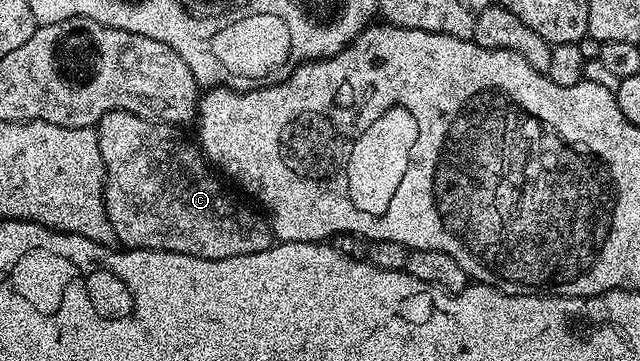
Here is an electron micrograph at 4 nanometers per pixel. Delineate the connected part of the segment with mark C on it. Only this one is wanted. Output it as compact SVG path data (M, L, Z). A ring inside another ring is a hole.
M113 110L99 119L97 131L101 162L105 166L105 210L109 214L109 222L113 222L113 234L117 234L124 249L144 248L154 252L176 252L206 260L220 260L257 254L271 247L273 233L270 223L250 203L242 204L226 188L228 185L212 171L202 151L192 141L192 145L187 140L179 141L175 133L178 131L172 125L129 114L125 110Z

